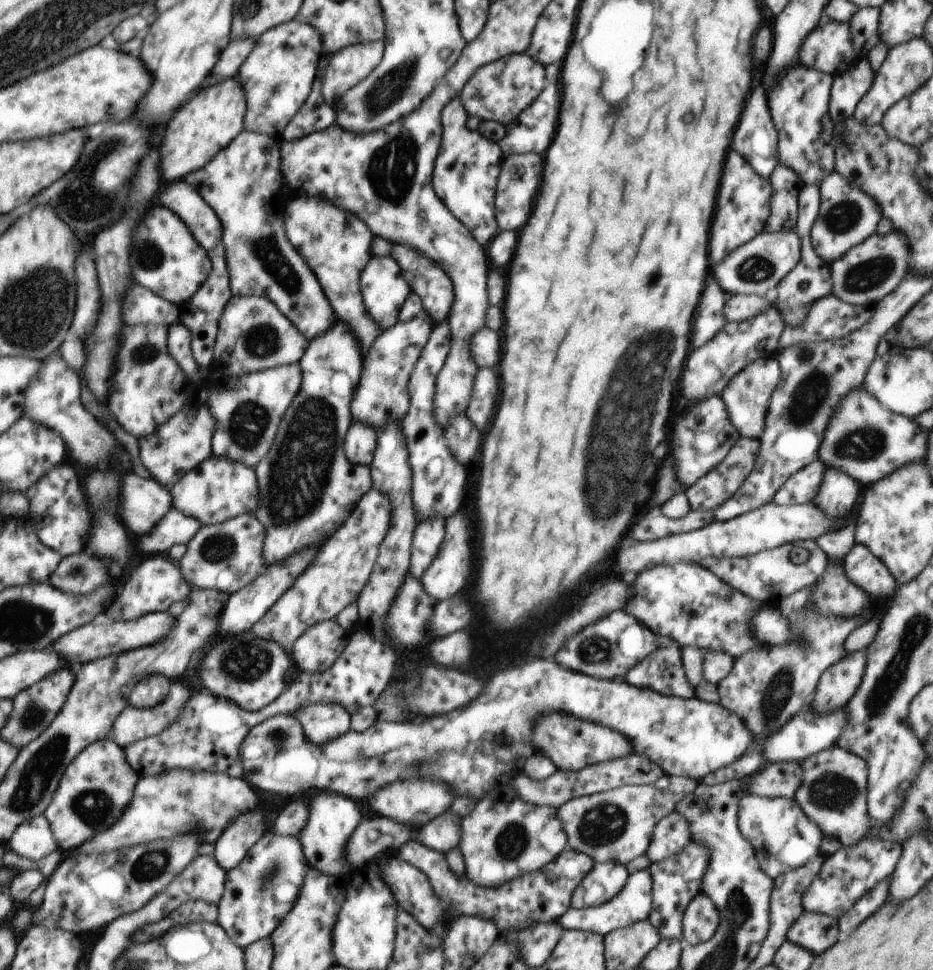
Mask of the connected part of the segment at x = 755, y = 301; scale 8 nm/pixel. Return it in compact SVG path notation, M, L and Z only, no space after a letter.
M734 294L728 296L724 306L724 318L727 323L741 322L754 318L756 314L762 314L773 302L772 296L752 296Z

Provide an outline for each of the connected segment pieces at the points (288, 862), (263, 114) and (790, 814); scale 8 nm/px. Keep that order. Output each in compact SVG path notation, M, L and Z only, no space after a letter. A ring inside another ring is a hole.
M266 831L248 850L242 862L227 871L224 894L217 905L217 924L243 950L258 940L270 937L282 918L294 907L308 866L297 836L278 836Z
M298 16L270 28L256 39L252 54L240 66L236 77L244 88L248 104L243 130L280 139L288 122L292 121L310 95L316 68L323 56L318 30Z
M747 794L739 803L738 826L740 834L750 842L760 870L772 881L780 878L780 874L800 869L820 855L822 832L807 818L794 799L762 798Z

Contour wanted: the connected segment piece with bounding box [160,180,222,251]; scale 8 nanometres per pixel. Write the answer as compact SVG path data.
M184 180L174 182L172 186L168 184L160 194L160 202L180 216L180 220L190 228L196 242L207 251L221 243L222 224L218 216Z

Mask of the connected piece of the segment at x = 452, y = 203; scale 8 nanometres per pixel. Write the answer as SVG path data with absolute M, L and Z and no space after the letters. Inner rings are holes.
M459 96L452 98L444 106L441 115L443 136L440 152L434 162L432 188L444 206L472 232L472 236L484 246L498 232L494 200L501 176L504 155L498 143L484 138L478 131L468 130L466 118L470 116L464 109Z

